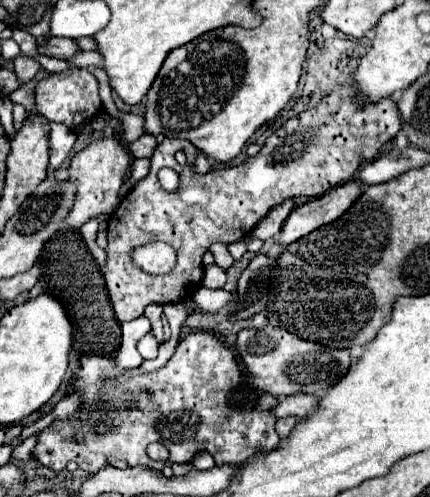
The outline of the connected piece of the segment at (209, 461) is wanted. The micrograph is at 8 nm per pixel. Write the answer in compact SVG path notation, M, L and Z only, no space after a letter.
M197 452L191 464L193 464L197 470L209 470L209 468L215 466L215 460L211 458L209 452Z

